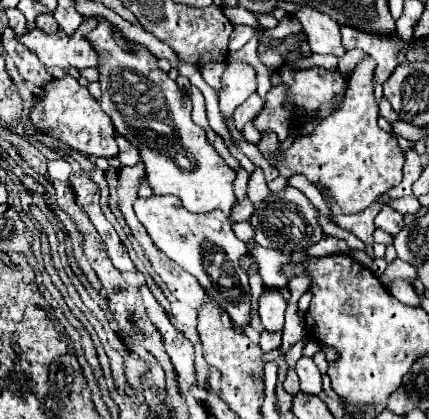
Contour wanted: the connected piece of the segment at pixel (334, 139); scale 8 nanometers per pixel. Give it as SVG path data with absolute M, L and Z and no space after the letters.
M364 58L364 60L360 60L356 64L356 68L352 70L352 74L348 78L348 90L346 90L344 104L340 106L340 110L330 114L330 118L322 120L314 128L312 134L298 136L290 148L282 150L276 132L266 130L266 132L262 132L261 141L257 144L262 154L274 156L276 159L274 168L280 172L280 176L288 178L292 174L304 174L312 184L324 184L324 188L328 188L330 194L332 194L332 202L328 202L332 214L356 214L356 212L362 212L372 202L376 202L376 198L380 194L388 192L390 188L394 188L402 180L404 152L400 150L398 140L392 134L384 132L378 126L378 122L376 122L378 120L378 100L374 98L374 88L372 88L374 68L376 68L376 62L372 62L372 58Z

